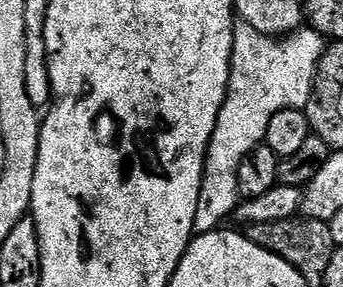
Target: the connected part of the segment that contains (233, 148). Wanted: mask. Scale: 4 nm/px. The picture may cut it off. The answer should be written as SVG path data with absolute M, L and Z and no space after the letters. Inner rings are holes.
M235 23L230 85L210 139L210 148L206 151L206 169L202 175L194 223L197 235L217 232L225 225L222 223L226 219L229 221L233 217L240 203L240 162L244 162L248 153L265 141L272 114L280 114L280 110L285 108L305 109L314 92L314 76L318 73L318 63L326 45L324 37L309 26L303 26L285 38L275 38L260 34L260 30L252 30L252 26L246 23Z

